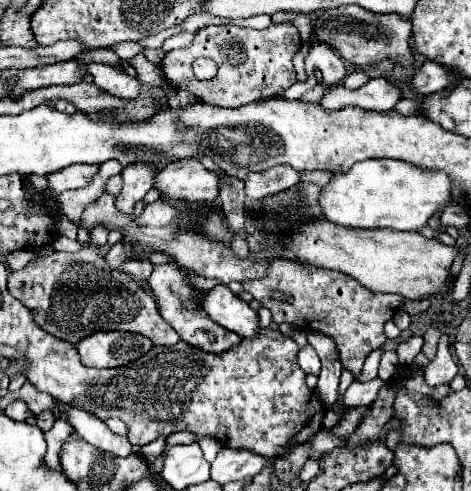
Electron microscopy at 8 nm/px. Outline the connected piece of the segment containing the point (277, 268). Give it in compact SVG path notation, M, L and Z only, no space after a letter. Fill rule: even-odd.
M271 258L267 262L265 276L257 280L245 280L243 288L271 310L273 322L289 324L305 332L313 330L331 336L339 348L339 360L343 368L351 370L355 376L361 372L365 358L385 344L387 338L383 334L383 326L397 314L399 304L403 302L401 294L371 292L347 274L303 266L287 258ZM275 290L289 292L293 296L293 302L287 304L273 300L271 294Z

